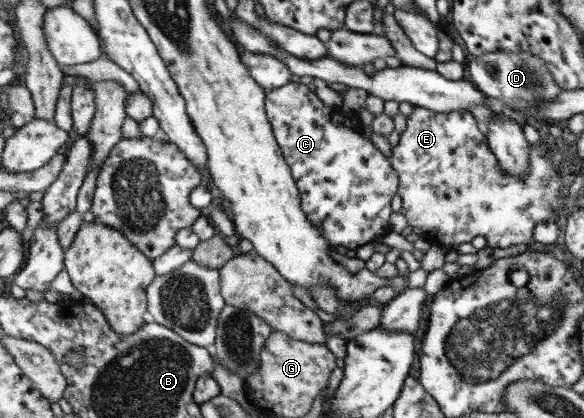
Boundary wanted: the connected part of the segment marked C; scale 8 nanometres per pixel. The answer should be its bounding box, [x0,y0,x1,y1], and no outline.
[265,80,400,249]

